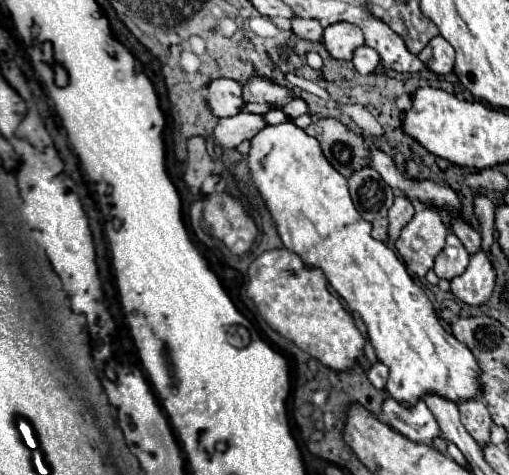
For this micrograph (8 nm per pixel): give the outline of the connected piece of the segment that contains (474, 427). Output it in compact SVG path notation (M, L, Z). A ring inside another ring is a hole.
M463 399L459 401L459 413L461 423L475 437L475 441L479 445L485 445L489 441L489 425L491 425L487 407L479 399Z

